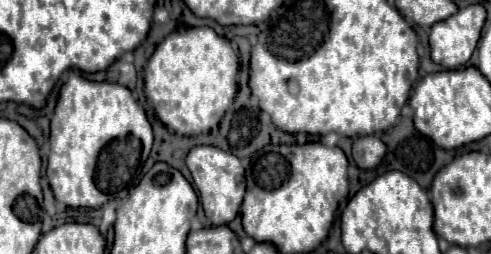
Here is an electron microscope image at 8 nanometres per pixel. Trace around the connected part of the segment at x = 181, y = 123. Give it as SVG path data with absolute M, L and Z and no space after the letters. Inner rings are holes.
M181 26L166 36L144 68L144 92L160 122L174 134L194 136L216 128L236 96L238 54L208 26Z

